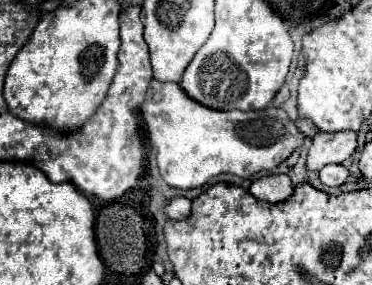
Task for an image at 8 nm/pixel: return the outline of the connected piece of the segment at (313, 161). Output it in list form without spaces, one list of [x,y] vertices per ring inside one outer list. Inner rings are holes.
[[[350,130],[336,132],[336,134],[316,134],[312,138],[312,146],[308,152],[308,168],[320,170],[326,164],[342,164],[346,162],[356,150],[356,134]]]

